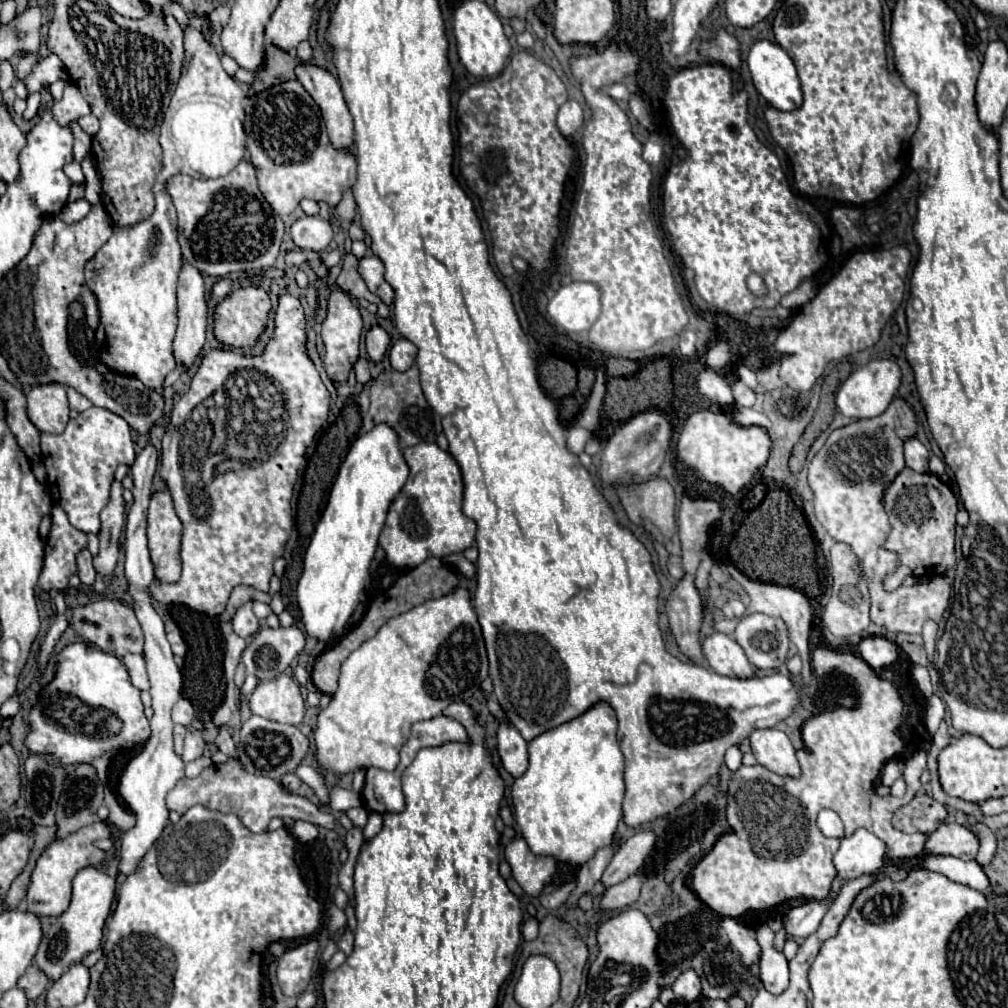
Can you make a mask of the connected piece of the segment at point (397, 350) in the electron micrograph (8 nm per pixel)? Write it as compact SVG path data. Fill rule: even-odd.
M405 338L395 342L389 350L389 362L397 372L407 372L411 366L415 366L415 358L417 358L417 348Z

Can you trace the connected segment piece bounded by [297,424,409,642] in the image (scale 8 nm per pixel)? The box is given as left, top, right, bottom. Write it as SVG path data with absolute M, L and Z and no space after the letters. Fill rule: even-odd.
M387 424L375 426L353 442L339 468L327 508L315 526L311 544L303 558L303 574L297 584L297 604L307 636L319 642L329 642L339 634L345 634L345 626L361 602L359 596L367 584L369 564L389 504L399 494L407 474L409 466L403 460L399 438Z

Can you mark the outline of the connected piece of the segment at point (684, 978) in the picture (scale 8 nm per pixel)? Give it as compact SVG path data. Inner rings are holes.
M693 970L679 974L671 988L677 996L677 1002L695 1002L701 996L701 982L699 982L699 976Z

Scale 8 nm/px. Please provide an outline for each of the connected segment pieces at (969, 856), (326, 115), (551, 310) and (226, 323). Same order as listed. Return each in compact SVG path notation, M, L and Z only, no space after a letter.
M943 822L933 834L927 836L925 850L917 854L917 858L925 854L945 854L961 860L975 860L977 850L979 850L979 840L969 828L961 824Z
M303 64L295 68L297 80L311 94L311 98L321 108L329 140L337 150L353 150L353 116L345 104L339 82L315 64Z
M571 282L561 286L549 300L547 314L563 332L585 332L601 314L599 288L589 282Z
M247 286L247 288L233 290L215 310L215 336L217 336L217 340L223 342L225 346L231 346L231 348L255 346L259 334L265 330L269 310L271 310L269 294L263 292L261 288Z

